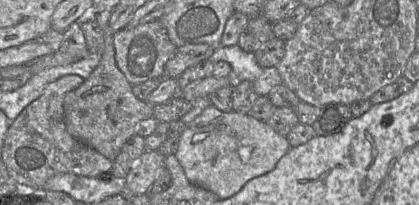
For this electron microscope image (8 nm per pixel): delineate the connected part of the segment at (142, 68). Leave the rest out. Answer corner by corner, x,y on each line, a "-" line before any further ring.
160,20
124,28
114,33
113,39
116,64
131,85
155,78
162,79
165,64
177,50

